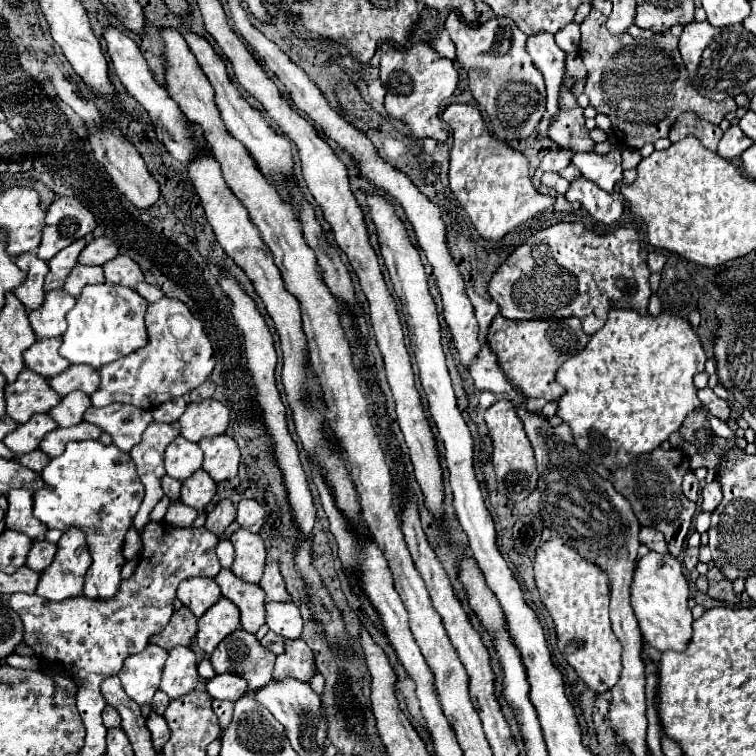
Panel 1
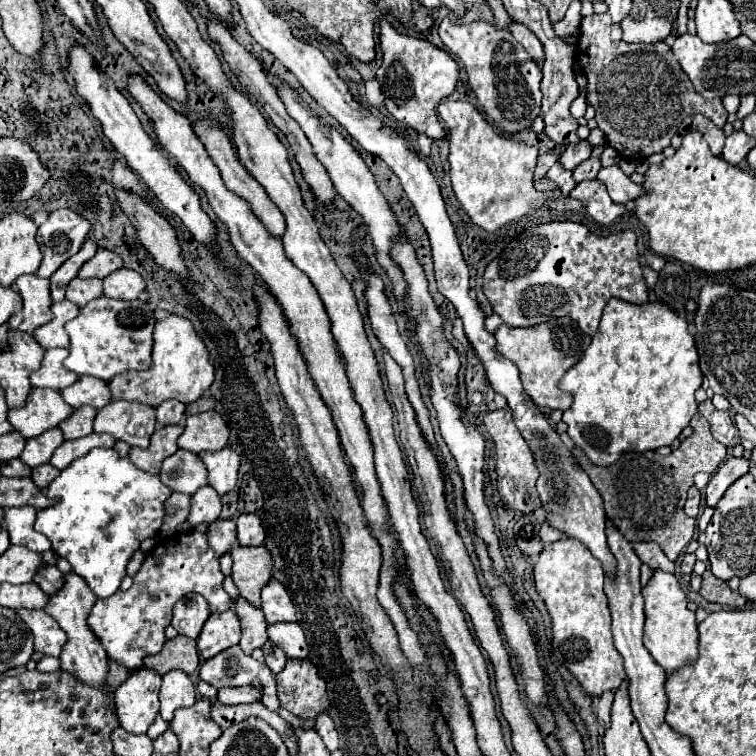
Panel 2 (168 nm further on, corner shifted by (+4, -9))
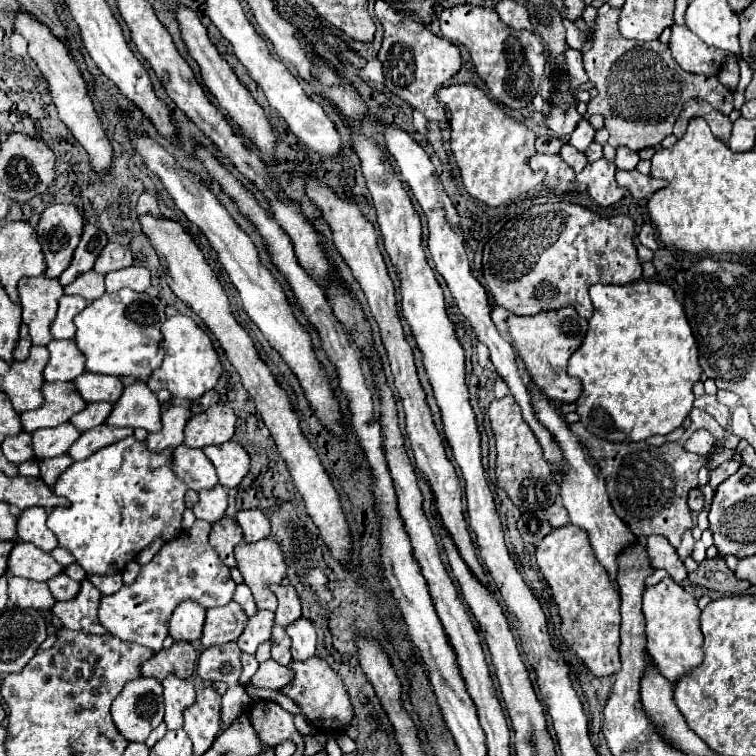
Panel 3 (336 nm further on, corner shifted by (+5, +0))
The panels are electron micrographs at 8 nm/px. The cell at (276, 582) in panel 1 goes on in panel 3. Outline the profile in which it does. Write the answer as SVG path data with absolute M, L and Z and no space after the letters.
M272 585L272 593L278 597L278 609L276 609L276 623L286 627L292 621L300 619L300 599L292 585Z

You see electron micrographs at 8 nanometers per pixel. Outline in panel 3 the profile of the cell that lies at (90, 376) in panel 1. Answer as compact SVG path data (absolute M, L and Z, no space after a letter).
M90 371L82 373L80 377L76 377L74 381L76 391L82 395L84 401L108 401L114 403L120 393L122 393L122 381L118 377L112 375L94 375Z

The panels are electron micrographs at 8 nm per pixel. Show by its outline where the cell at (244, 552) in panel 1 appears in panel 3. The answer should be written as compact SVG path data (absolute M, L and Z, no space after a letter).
M272 537L256 543L240 543L234 549L238 569L244 583L252 589L258 609L276 609L276 597L270 591L272 583L280 583L286 575L284 555Z

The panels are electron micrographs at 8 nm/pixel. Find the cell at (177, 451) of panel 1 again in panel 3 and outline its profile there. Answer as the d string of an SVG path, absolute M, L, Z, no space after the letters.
M186 445L176 447L172 451L172 471L194 491L210 489L218 483L214 465L202 449L192 449Z

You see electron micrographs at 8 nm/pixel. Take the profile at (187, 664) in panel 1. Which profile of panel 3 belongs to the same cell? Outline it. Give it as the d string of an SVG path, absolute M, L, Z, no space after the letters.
M170 673L162 681L162 687L164 687L164 707L166 707L164 723L168 725L168 729L180 729L182 711L192 705L196 697L196 689L188 679L180 679L174 673Z

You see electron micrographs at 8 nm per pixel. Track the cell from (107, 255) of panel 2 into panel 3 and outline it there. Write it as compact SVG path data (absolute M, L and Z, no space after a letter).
M108 243L100 251L100 255L98 255L98 259L94 263L94 271L106 275L108 271L116 271L116 269L128 267L132 263L134 263L134 257L132 257L132 253L130 253L128 247L120 245L120 243Z

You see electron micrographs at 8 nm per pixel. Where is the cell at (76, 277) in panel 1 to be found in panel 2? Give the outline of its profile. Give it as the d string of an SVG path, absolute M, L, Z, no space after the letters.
M73 278L73 282L67 288L67 300L77 304L79 308L83 308L85 304L89 304L91 300L103 296L103 284L97 278Z

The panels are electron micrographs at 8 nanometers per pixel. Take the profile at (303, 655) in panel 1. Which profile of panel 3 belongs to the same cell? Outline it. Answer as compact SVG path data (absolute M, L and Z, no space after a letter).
M316 655L306 661L292 661L290 669L294 671L294 677L288 685L280 689L280 693L290 697L302 709L302 715L314 727L318 727L318 733L344 733L354 717L354 711L348 693L344 693L344 687L338 683L338 675L334 673L334 669Z

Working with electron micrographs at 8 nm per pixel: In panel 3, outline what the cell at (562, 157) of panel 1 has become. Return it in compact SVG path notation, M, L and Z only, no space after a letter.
M582 119L580 121L580 125L576 127L576 131L570 135L570 139L568 139L568 143L572 145L572 147L576 147L578 151L586 151L586 147L594 141L594 129L592 129L592 125L588 123L588 119Z

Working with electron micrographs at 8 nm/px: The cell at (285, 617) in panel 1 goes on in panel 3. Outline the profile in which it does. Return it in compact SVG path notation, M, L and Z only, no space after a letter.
M300 617L286 627L286 633L292 639L292 659L304 661L316 653L316 629L312 621Z

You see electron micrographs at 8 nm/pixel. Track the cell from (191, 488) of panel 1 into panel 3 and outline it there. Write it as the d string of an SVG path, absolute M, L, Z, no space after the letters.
M216 485L212 489L202 489L198 493L198 503L194 505L196 519L204 519L208 523L216 523L218 517L224 517L224 511L228 507L228 495L222 485Z

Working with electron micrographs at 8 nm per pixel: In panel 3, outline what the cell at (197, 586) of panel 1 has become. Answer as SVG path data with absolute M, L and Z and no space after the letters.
M194 599L182 601L172 613L170 635L174 637L174 641L196 643L202 635L204 617L206 617L206 609L202 609L200 603L196 603Z

